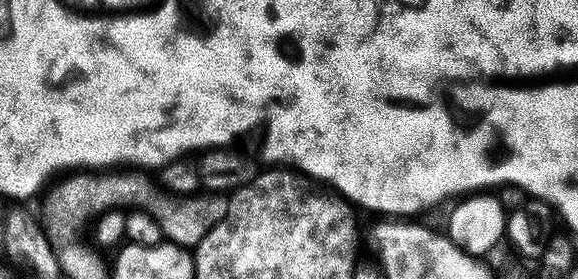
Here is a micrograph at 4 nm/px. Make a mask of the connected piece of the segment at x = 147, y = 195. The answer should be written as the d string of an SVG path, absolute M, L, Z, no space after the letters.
M73 173L63 183L52 188L53 196L49 207L61 219L77 223L80 219L92 220L94 217L114 209L138 207L155 218L168 242L186 249L196 248L203 239L229 212L228 198L221 193L198 194L177 200L164 190L156 187L143 173Z

